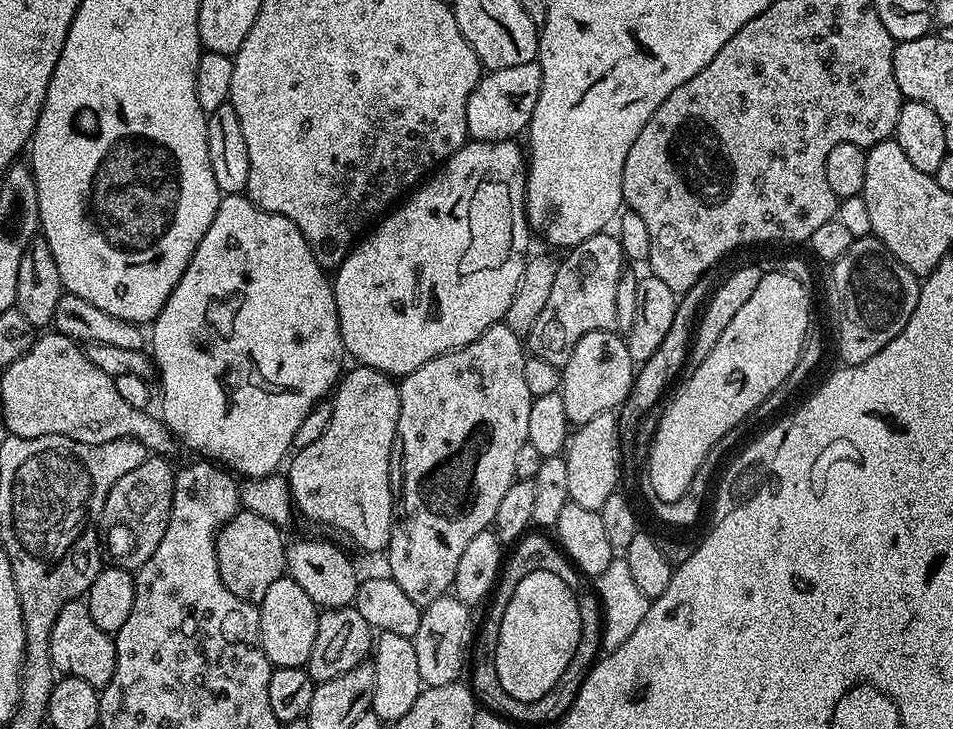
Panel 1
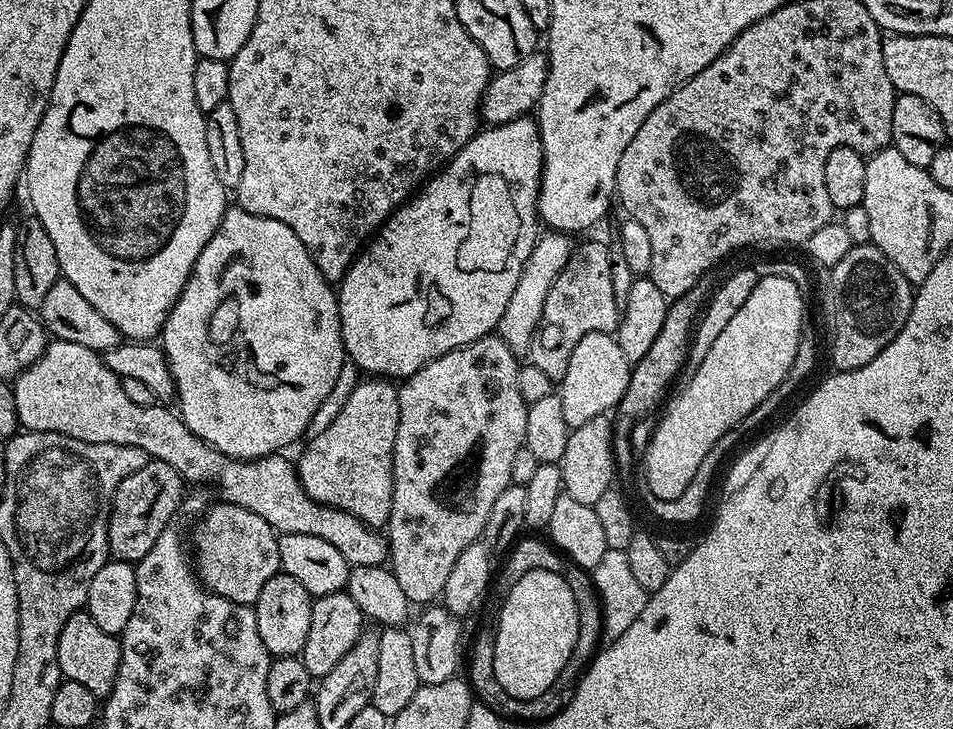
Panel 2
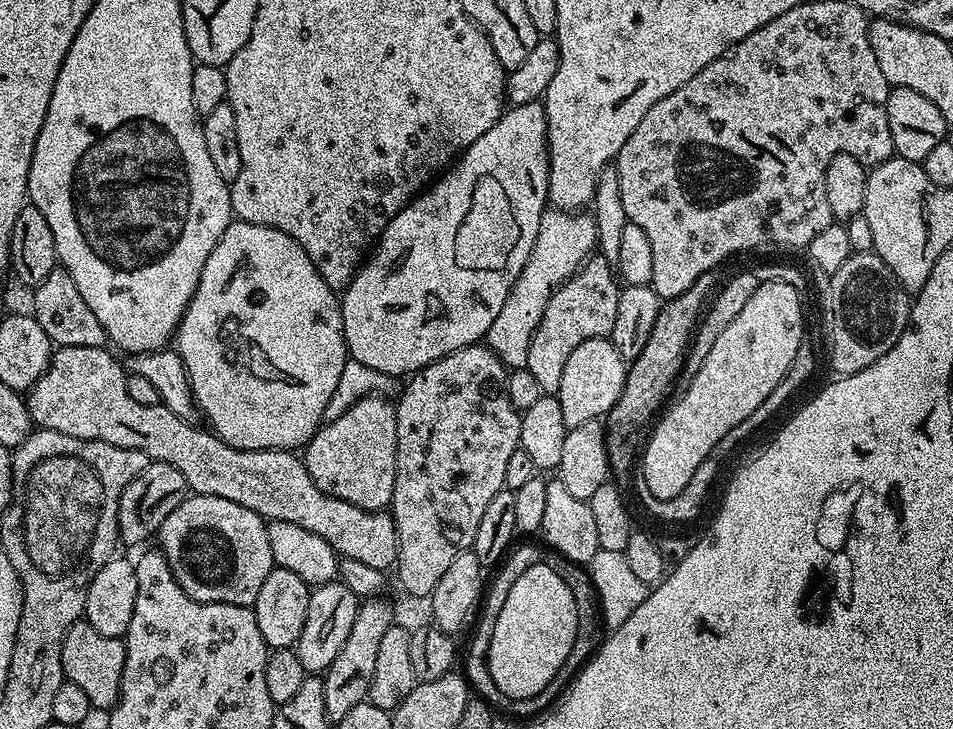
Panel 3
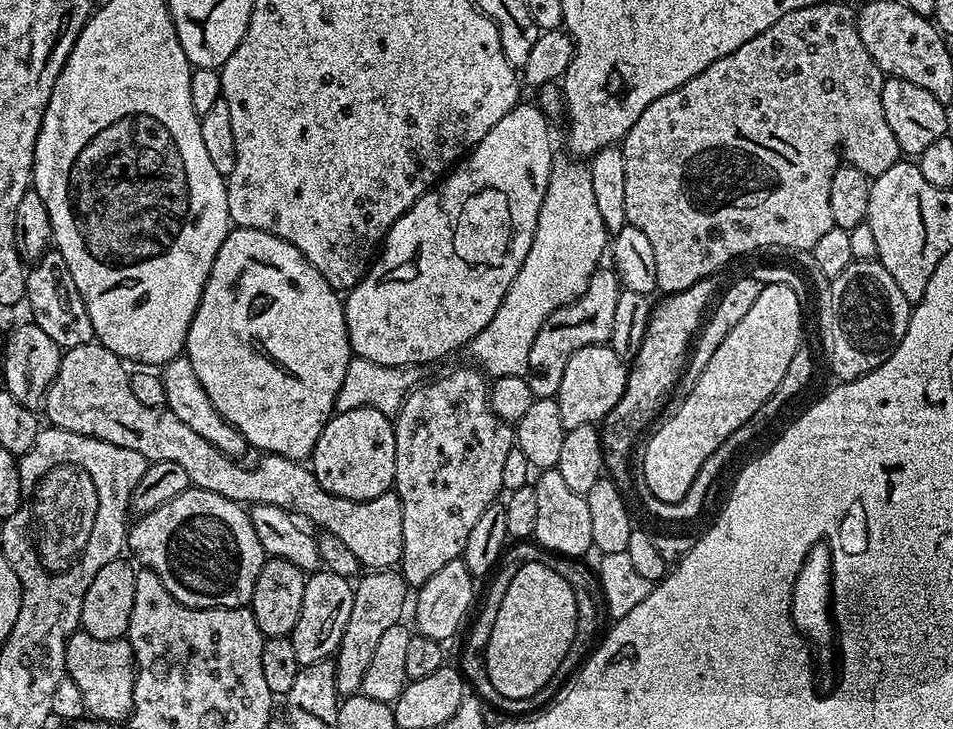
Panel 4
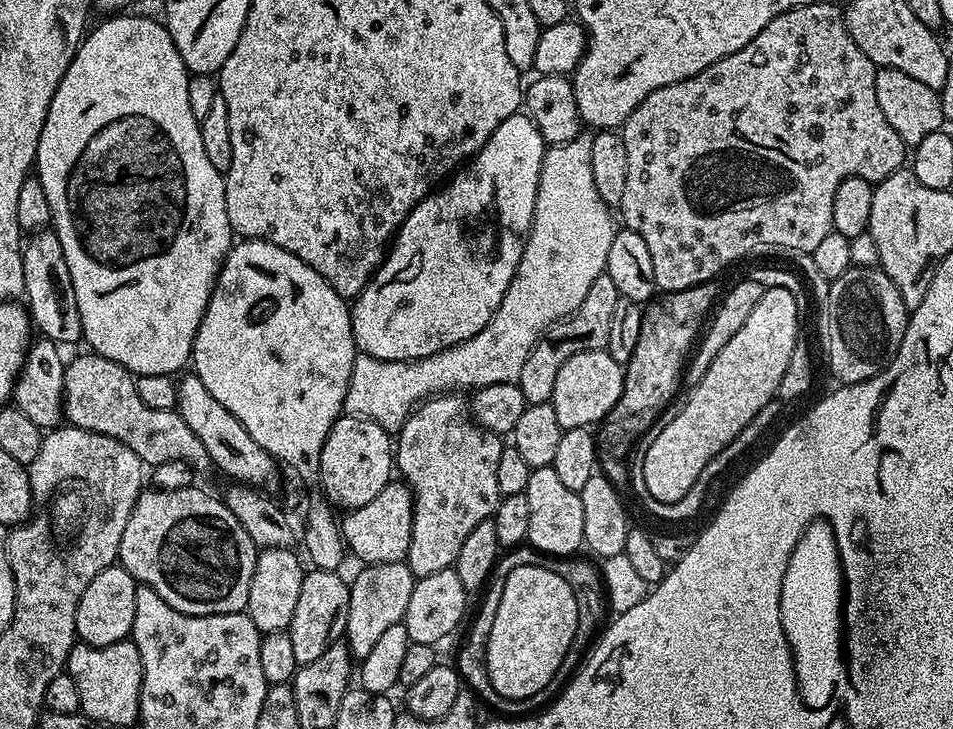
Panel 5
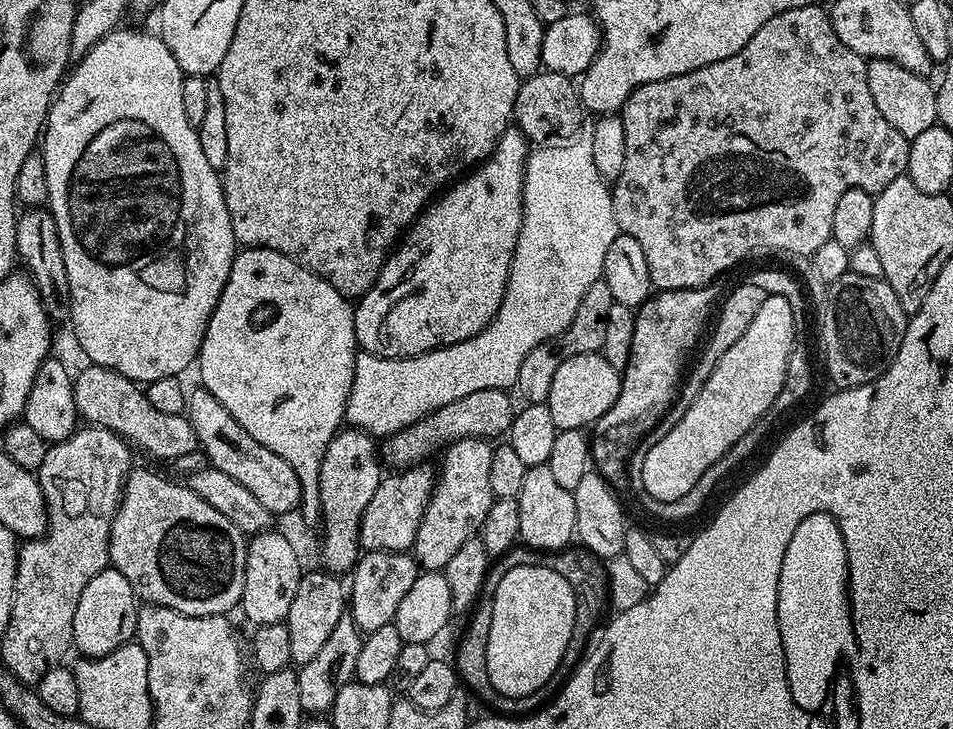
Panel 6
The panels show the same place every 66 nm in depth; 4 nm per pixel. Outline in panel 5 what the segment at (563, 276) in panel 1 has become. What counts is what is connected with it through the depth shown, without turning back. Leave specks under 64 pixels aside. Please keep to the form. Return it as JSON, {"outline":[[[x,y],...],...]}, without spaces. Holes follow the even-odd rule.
{"outline":[[[606,274],[594,278],[586,298],[582,298],[582,306],[574,310],[566,318],[557,320],[549,326],[548,331],[540,337],[539,342],[530,350],[530,358],[522,366],[519,386],[529,404],[547,404],[554,394],[554,382],[558,378],[558,370],[562,370],[562,362],[566,358],[574,358],[574,354],[598,352],[607,349],[610,342],[610,321],[614,318],[614,309],[622,299],[618,294],[618,286]]]}

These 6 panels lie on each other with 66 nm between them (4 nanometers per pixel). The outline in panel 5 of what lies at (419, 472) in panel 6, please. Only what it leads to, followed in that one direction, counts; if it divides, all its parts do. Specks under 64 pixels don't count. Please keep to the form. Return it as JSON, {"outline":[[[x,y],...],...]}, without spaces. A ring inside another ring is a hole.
{"outline":[[[389,482],[382,494],[374,498],[374,502],[366,502],[366,506],[345,511],[339,526],[347,551],[351,555],[353,552],[361,560],[361,565],[407,561],[413,526],[411,488],[403,482]]]}

